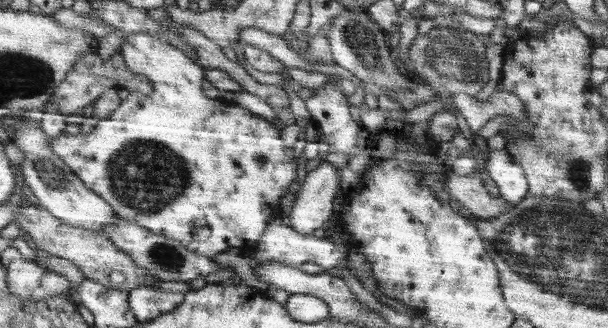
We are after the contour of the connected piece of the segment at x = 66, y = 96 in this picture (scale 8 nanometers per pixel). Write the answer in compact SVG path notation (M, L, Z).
M122 52L114 53L109 61L103 60L99 53L86 53L77 60L77 65L66 77L66 80L55 90L52 103L56 103L60 112L64 115L78 114L86 106L93 106L106 92L125 88L130 93L142 93L150 96L156 92L154 81L149 76L135 73L130 70Z

